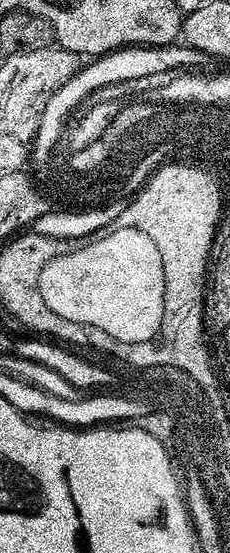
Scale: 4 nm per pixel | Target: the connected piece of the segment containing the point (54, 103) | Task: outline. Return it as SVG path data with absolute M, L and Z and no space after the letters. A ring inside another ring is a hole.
M168 45L166 47L120 47L108 55L101 55L90 60L88 65L80 66L76 75L69 77L53 97L49 97L49 105L45 105L45 113L41 113L41 125L33 140L33 149L38 156L49 153L51 143L58 135L59 123L68 107L74 106L78 100L84 100L99 93L102 87L111 87L114 83L127 83L130 79L147 79L150 75L159 75L162 71L171 71L174 67L195 69L195 50L186 45Z

